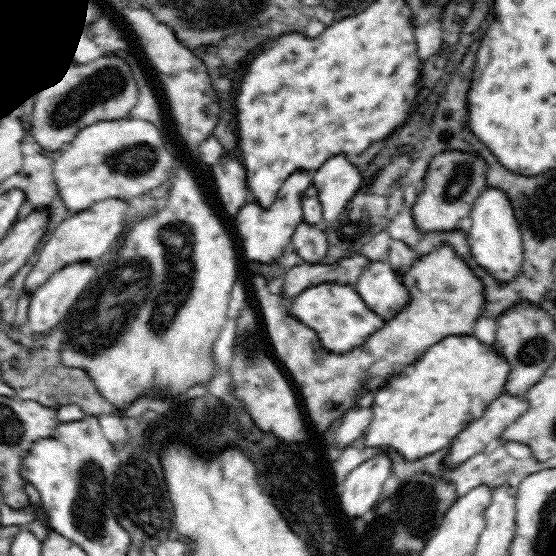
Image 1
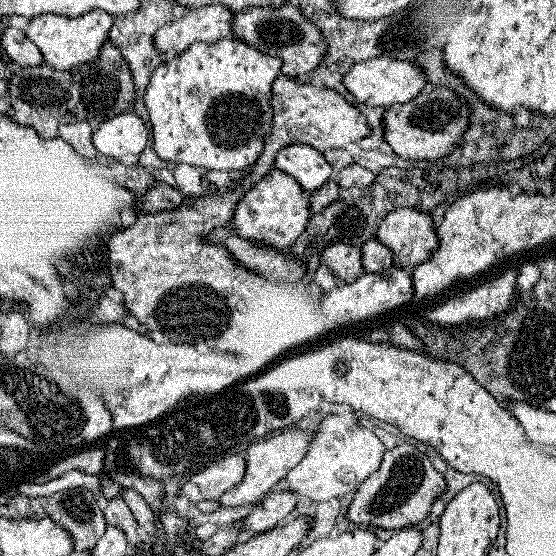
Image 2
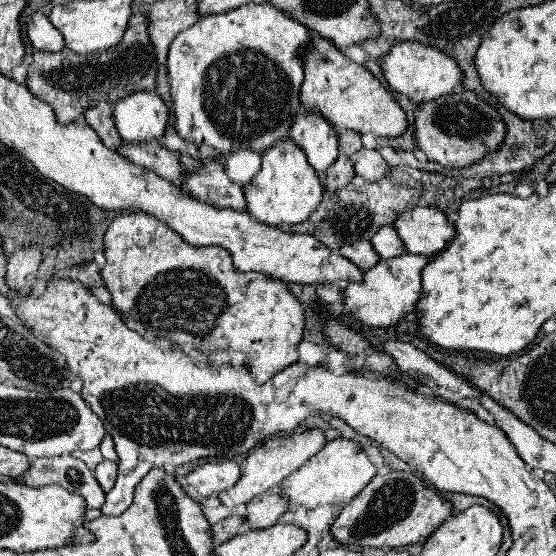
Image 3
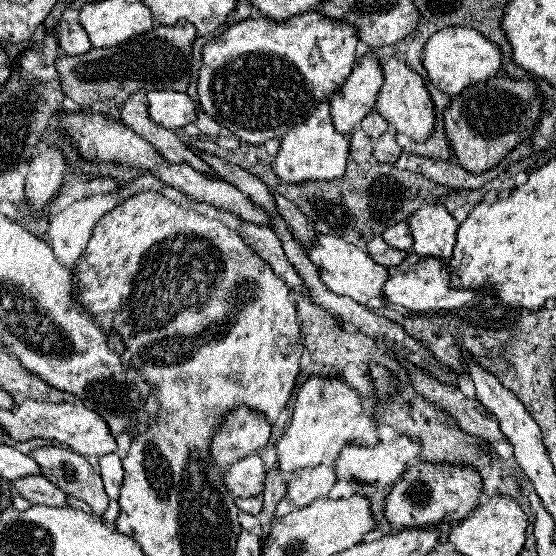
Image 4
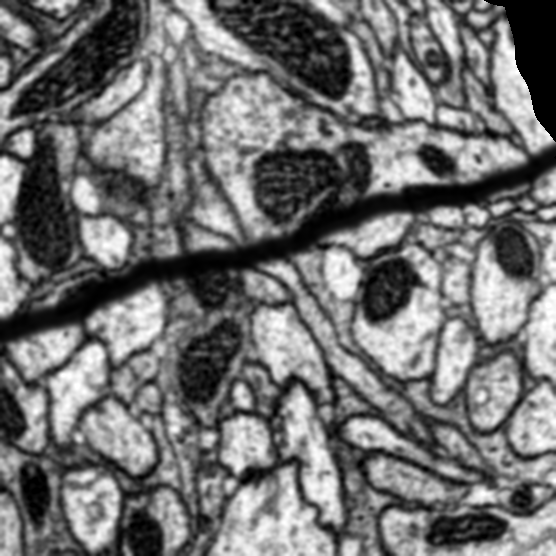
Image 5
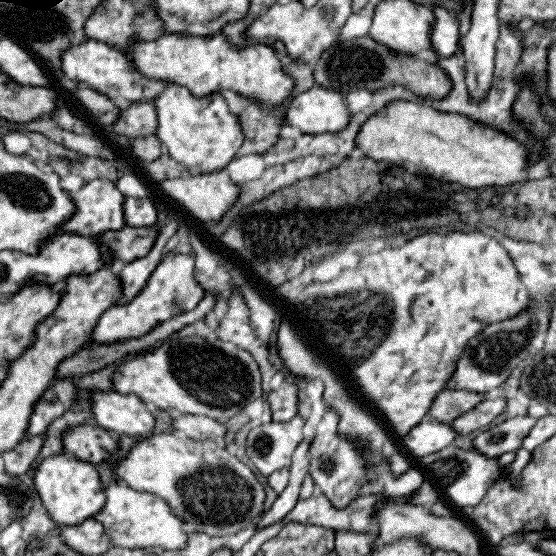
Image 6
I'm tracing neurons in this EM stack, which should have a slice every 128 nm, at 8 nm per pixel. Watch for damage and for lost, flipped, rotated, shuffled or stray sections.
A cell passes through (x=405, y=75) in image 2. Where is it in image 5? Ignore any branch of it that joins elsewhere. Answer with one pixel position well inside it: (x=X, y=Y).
(x=92, y=503)

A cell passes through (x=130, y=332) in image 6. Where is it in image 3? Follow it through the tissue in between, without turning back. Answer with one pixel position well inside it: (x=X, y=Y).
(x=76, y=158)

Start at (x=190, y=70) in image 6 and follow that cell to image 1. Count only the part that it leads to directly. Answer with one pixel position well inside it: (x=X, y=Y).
(x=432, y=404)

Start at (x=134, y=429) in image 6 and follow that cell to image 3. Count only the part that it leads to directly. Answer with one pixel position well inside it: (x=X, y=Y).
(x=339, y=472)

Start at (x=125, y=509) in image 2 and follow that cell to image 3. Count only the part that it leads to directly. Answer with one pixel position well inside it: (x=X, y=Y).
(x=107, y=473)

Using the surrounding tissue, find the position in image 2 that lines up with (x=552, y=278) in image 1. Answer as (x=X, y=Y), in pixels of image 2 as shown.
(x=332, y=33)

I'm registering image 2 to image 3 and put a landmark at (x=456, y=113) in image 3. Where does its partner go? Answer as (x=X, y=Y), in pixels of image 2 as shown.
(x=446, y=102)

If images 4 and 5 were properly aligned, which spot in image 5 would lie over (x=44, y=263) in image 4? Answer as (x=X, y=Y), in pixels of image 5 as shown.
(x=230, y=57)

